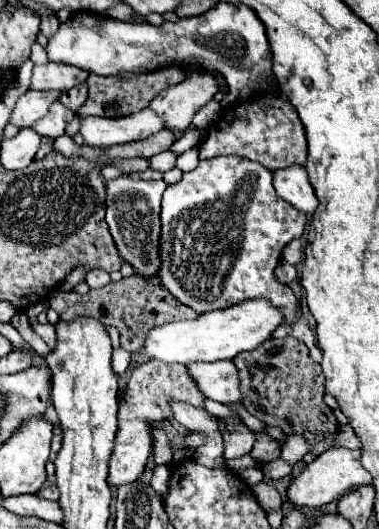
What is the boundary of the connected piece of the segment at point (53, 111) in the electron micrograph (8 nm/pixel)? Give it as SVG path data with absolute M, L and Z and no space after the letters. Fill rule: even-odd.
M55 100L55 102L49 106L47 116L43 116L41 120L37 120L37 124L33 126L33 130L39 132L41 136L57 138L57 136L63 136L65 126L67 126L73 118L75 118L75 112L71 112L67 106L63 106L59 100Z

